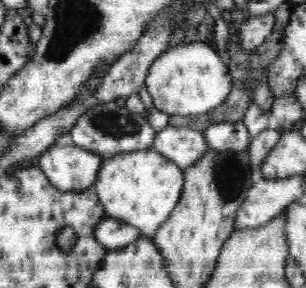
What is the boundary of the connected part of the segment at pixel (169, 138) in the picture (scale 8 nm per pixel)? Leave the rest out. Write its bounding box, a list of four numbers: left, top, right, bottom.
[152,125,209,170]

